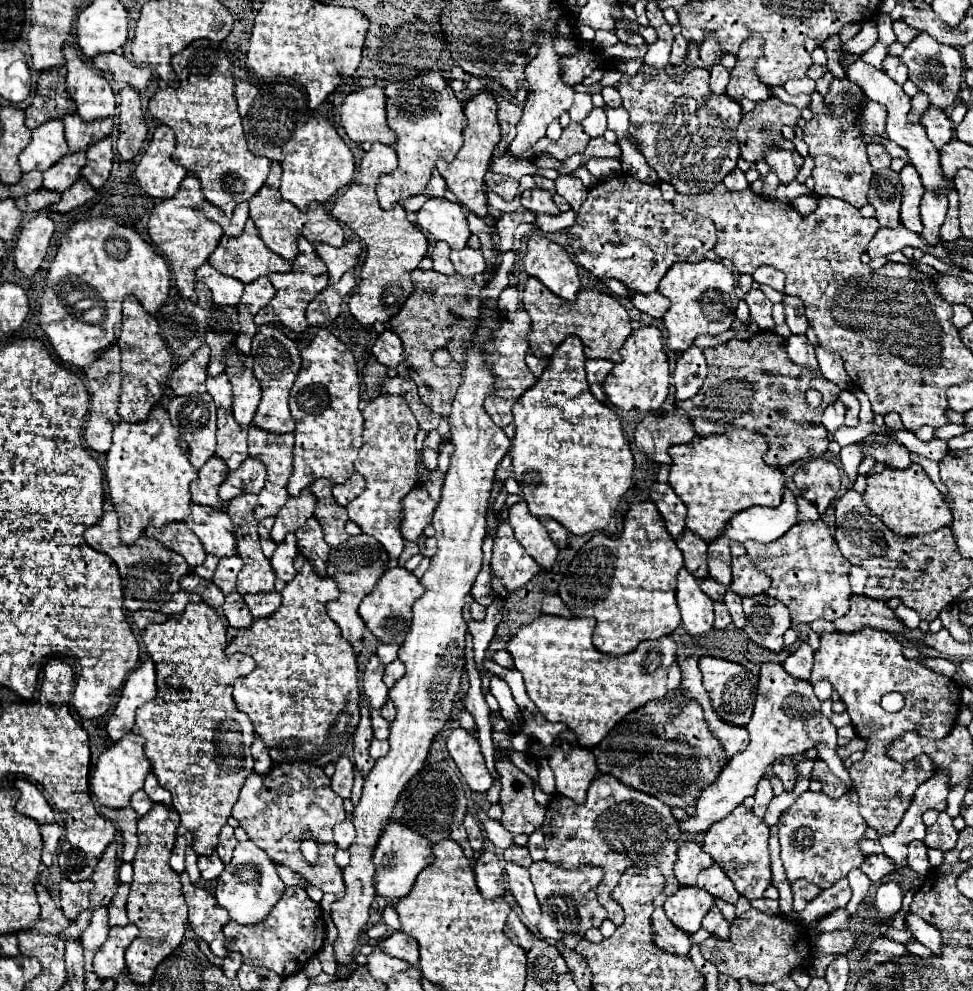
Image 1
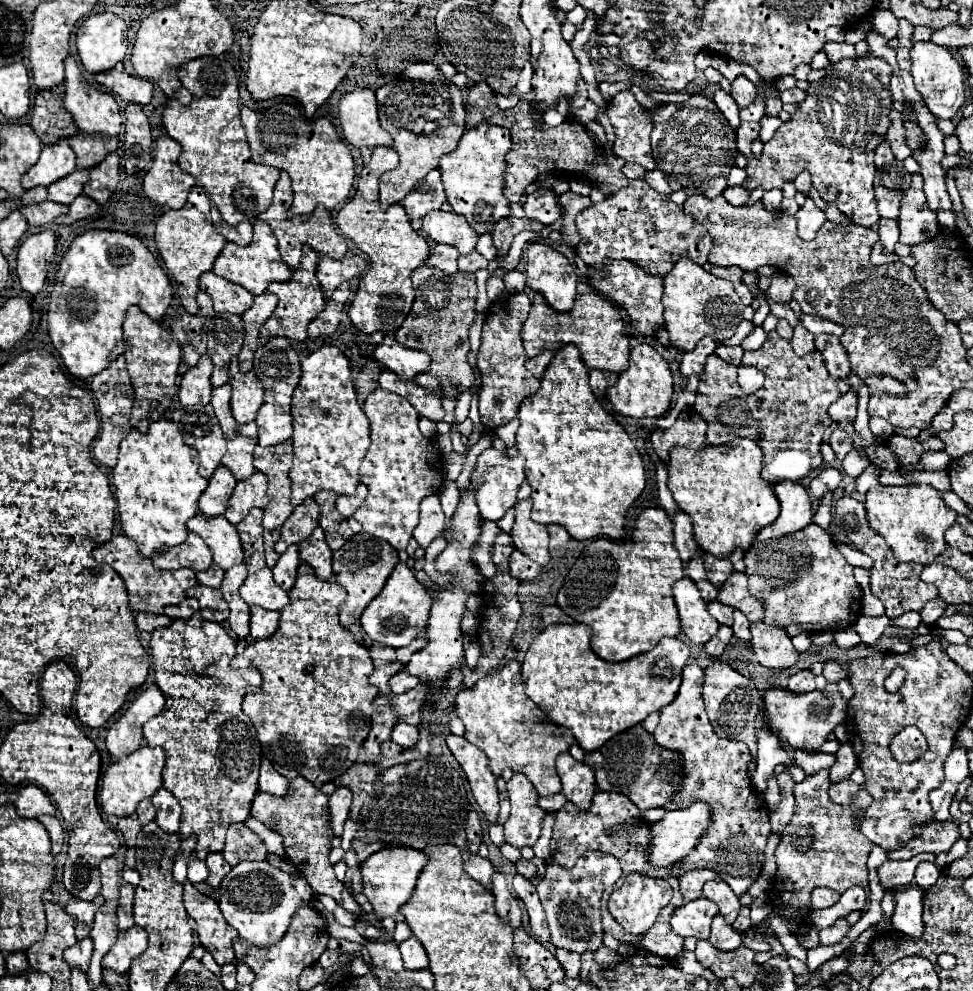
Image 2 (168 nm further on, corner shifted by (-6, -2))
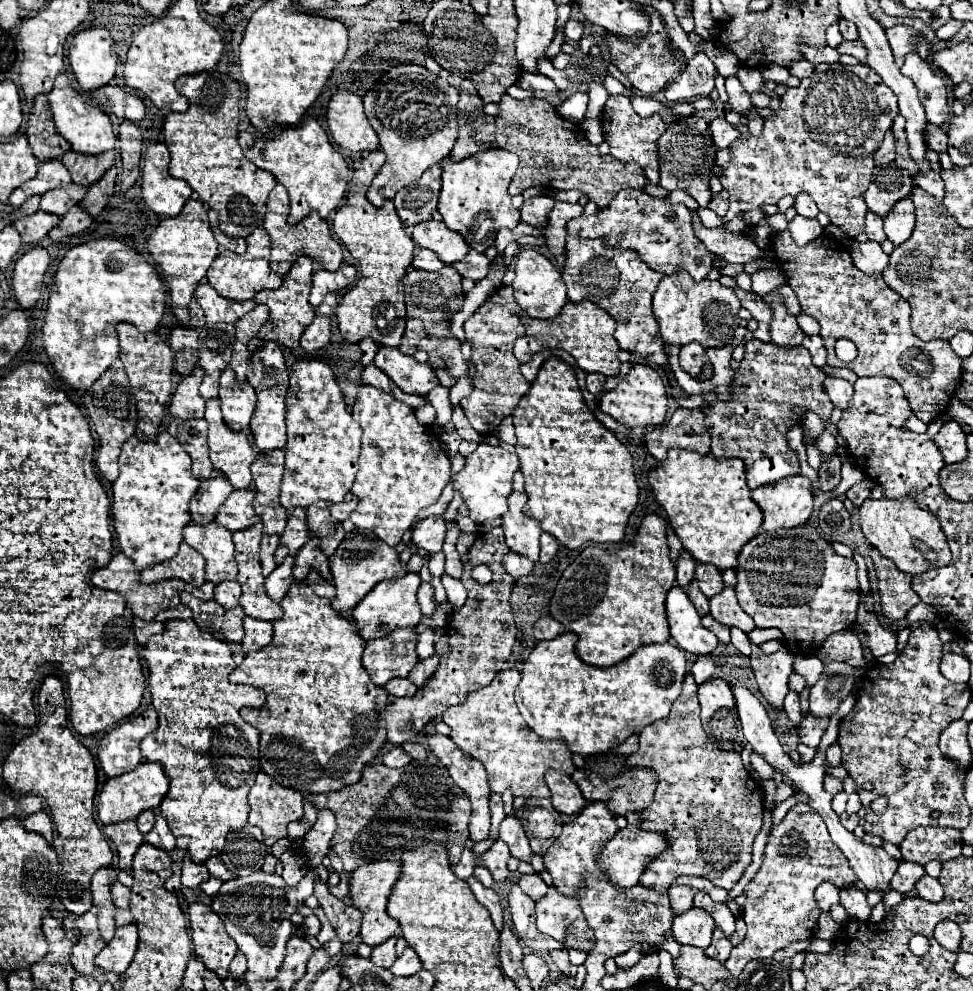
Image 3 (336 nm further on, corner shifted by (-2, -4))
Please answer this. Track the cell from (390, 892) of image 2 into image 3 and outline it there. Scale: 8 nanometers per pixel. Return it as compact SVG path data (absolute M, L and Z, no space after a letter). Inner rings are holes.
M373 861L367 865L357 867L351 873L351 899L355 903L355 907L363 913L363 925L359 931L361 941L365 941L367 945L375 947L379 943L383 943L385 939L393 937L395 933L401 933L401 925L387 915L387 899L397 883L397 879L401 877L401 861Z

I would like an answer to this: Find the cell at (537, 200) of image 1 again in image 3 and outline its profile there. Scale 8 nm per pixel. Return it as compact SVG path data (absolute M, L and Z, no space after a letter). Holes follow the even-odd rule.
M533 197L533 199L525 199L523 207L521 207L521 221L525 221L527 225L545 229L547 227L547 215L553 209L555 199L551 197Z

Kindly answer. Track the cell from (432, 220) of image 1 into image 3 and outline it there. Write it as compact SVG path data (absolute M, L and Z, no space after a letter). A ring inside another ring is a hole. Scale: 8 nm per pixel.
M435 219L415 225L411 237L419 247L435 251L439 259L445 261L447 265L461 261L471 249L469 243L465 243L465 239L457 235L457 231L449 229L443 221L435 221Z

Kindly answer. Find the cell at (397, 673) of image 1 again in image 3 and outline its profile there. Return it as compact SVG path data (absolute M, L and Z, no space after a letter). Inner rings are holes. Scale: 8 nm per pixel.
M397 677L397 679L391 679L385 689L389 691L389 695L393 697L413 697L415 691L417 691L417 685L411 683L407 677Z

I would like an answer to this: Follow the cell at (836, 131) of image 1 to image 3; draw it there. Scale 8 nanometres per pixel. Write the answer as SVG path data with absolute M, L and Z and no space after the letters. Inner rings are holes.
M817 65L799 87L787 89L787 93L781 97L781 107L765 121L763 135L759 139L739 137L729 147L731 163L719 171L723 173L721 185L729 193L729 211L723 219L729 221L737 217L737 211L757 209L777 203L783 195L795 197L799 191L805 191L813 197L819 211L829 215L833 225L841 227L849 237L857 237L865 231L865 215L869 211L863 195L873 173L873 153L881 145L885 131L891 129L897 115L897 97L893 95L891 87L885 87L881 77L867 65Z

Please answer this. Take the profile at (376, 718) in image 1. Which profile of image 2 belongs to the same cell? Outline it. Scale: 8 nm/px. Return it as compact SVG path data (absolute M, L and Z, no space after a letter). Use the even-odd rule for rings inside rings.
M397 723L393 727L393 737L391 737L397 745L401 745L403 749L413 749L419 741L419 731L413 725L407 723Z

